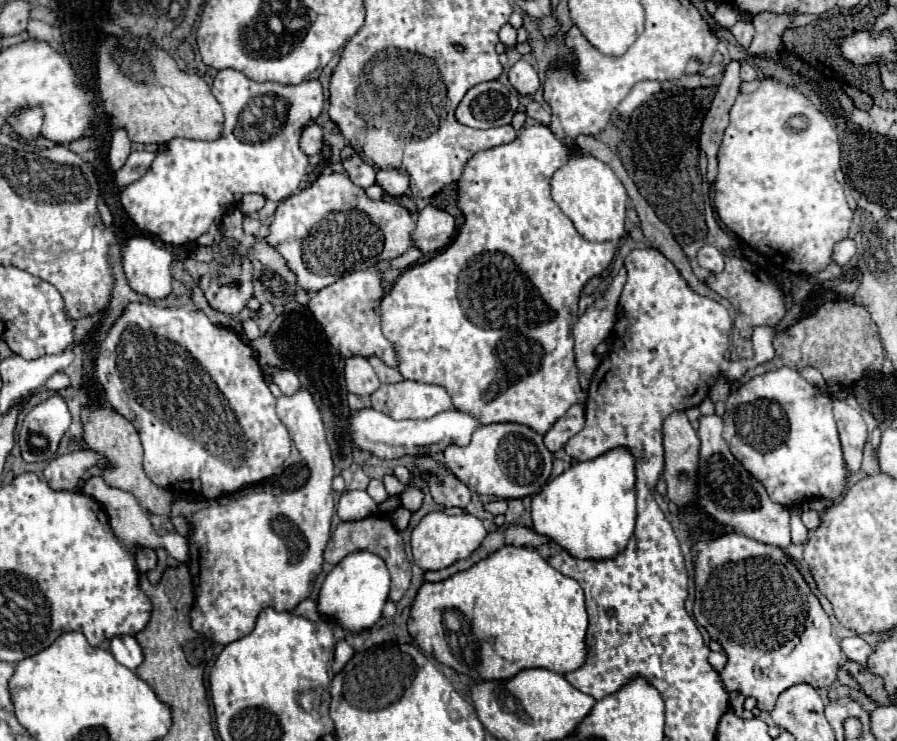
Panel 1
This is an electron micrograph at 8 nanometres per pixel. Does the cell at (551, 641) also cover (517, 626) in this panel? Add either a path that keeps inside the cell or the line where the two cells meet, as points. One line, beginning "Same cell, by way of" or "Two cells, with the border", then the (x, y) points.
Same cell, by way of (544, 624)

